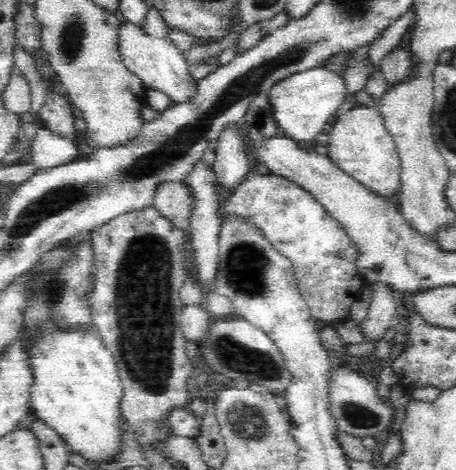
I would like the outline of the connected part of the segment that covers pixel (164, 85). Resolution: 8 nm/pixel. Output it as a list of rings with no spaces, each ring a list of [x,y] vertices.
[[[127,22],[119,29],[119,49],[127,70],[139,77],[146,88],[167,94],[171,102],[175,104],[191,102],[195,94],[199,93],[200,81],[194,80],[182,51],[177,49],[169,38],[151,37],[142,27]]]

